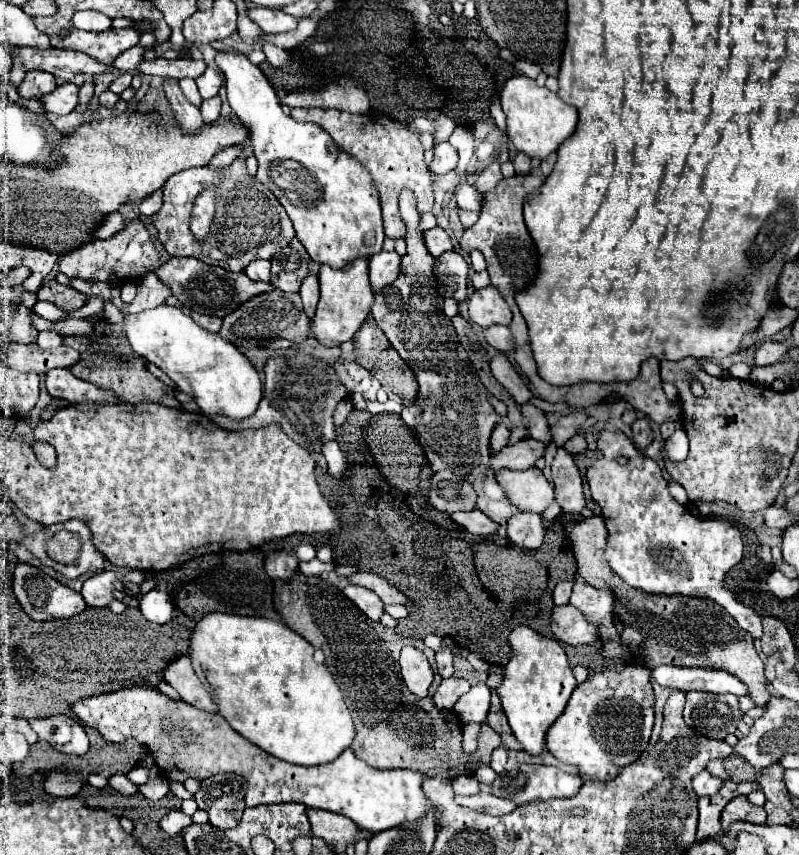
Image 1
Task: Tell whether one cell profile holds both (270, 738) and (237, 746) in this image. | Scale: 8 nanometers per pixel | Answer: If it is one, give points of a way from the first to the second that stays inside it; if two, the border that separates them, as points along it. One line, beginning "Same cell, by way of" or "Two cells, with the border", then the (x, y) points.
Two cells, with the border (220, 714), (234, 731), (246, 737), (254, 745), (261, 747), (272, 757), (277, 757), (294, 765), (318, 765)

